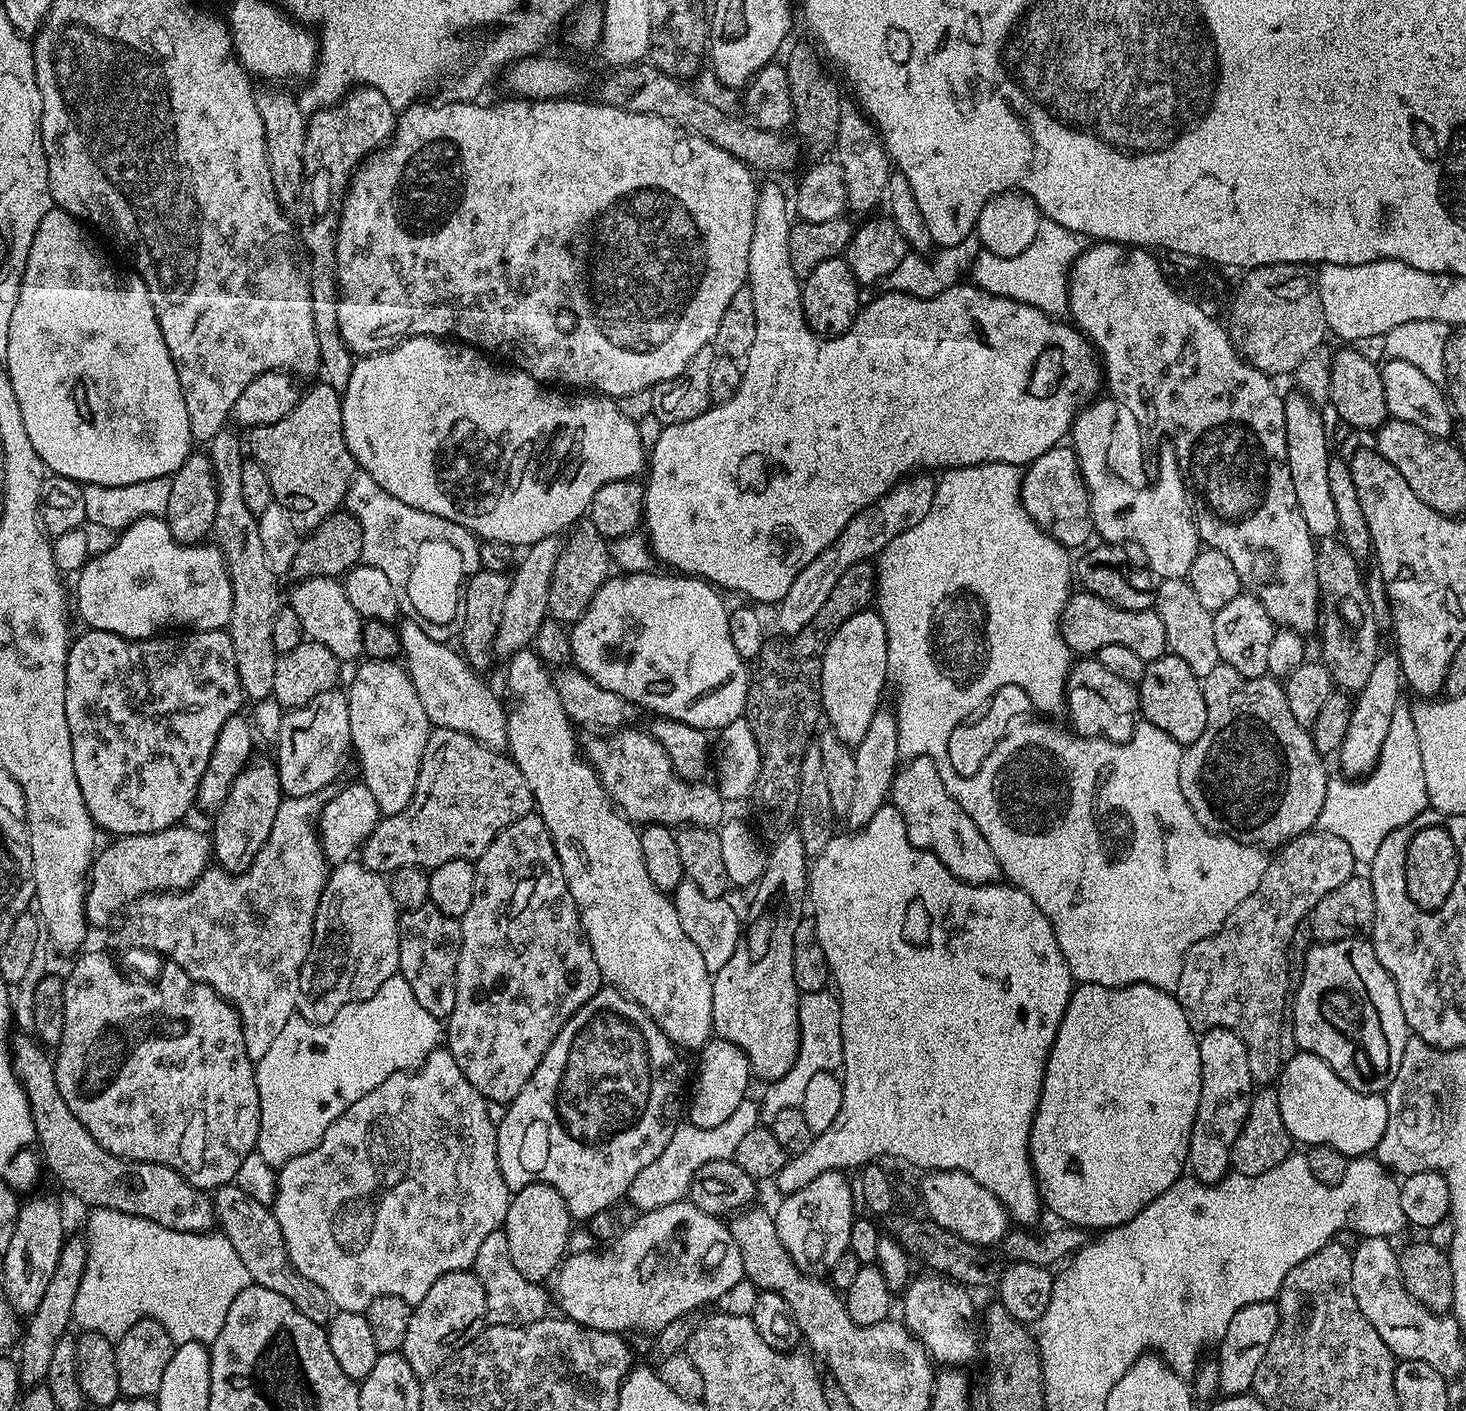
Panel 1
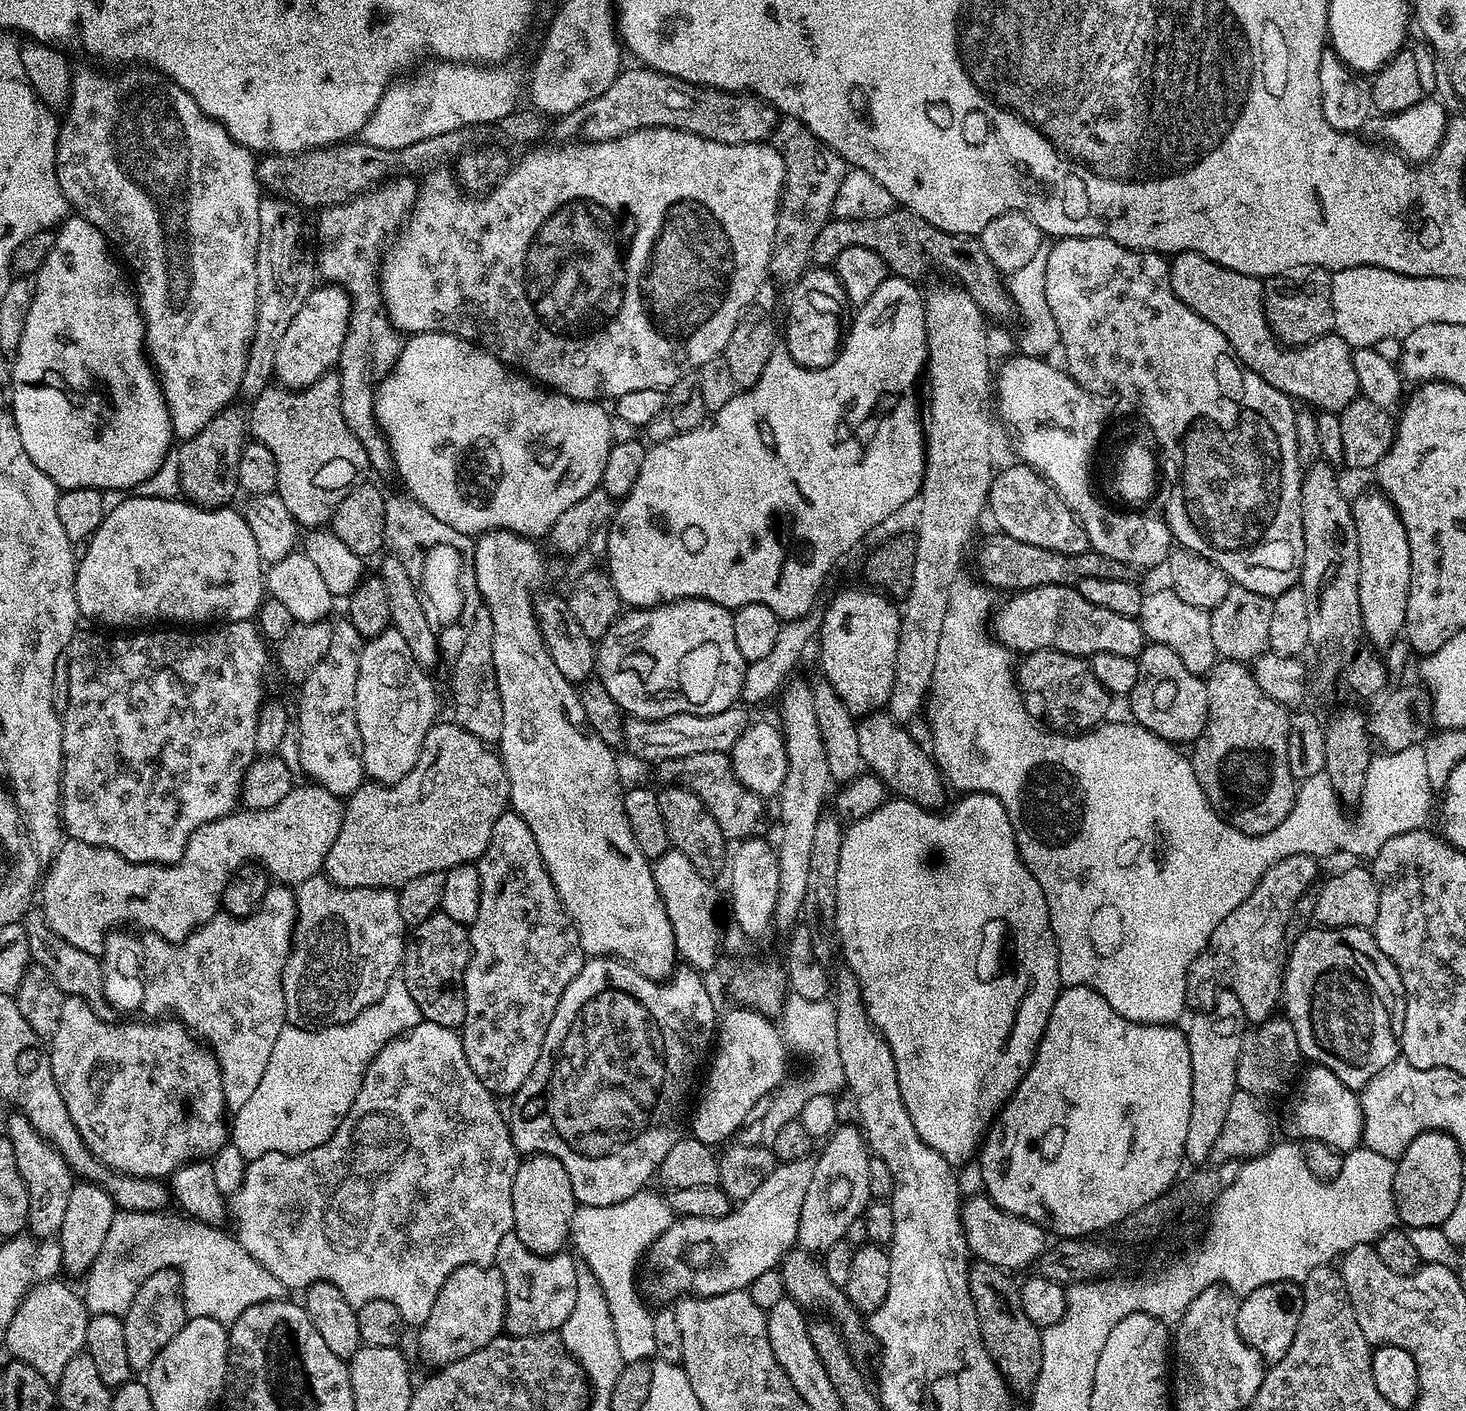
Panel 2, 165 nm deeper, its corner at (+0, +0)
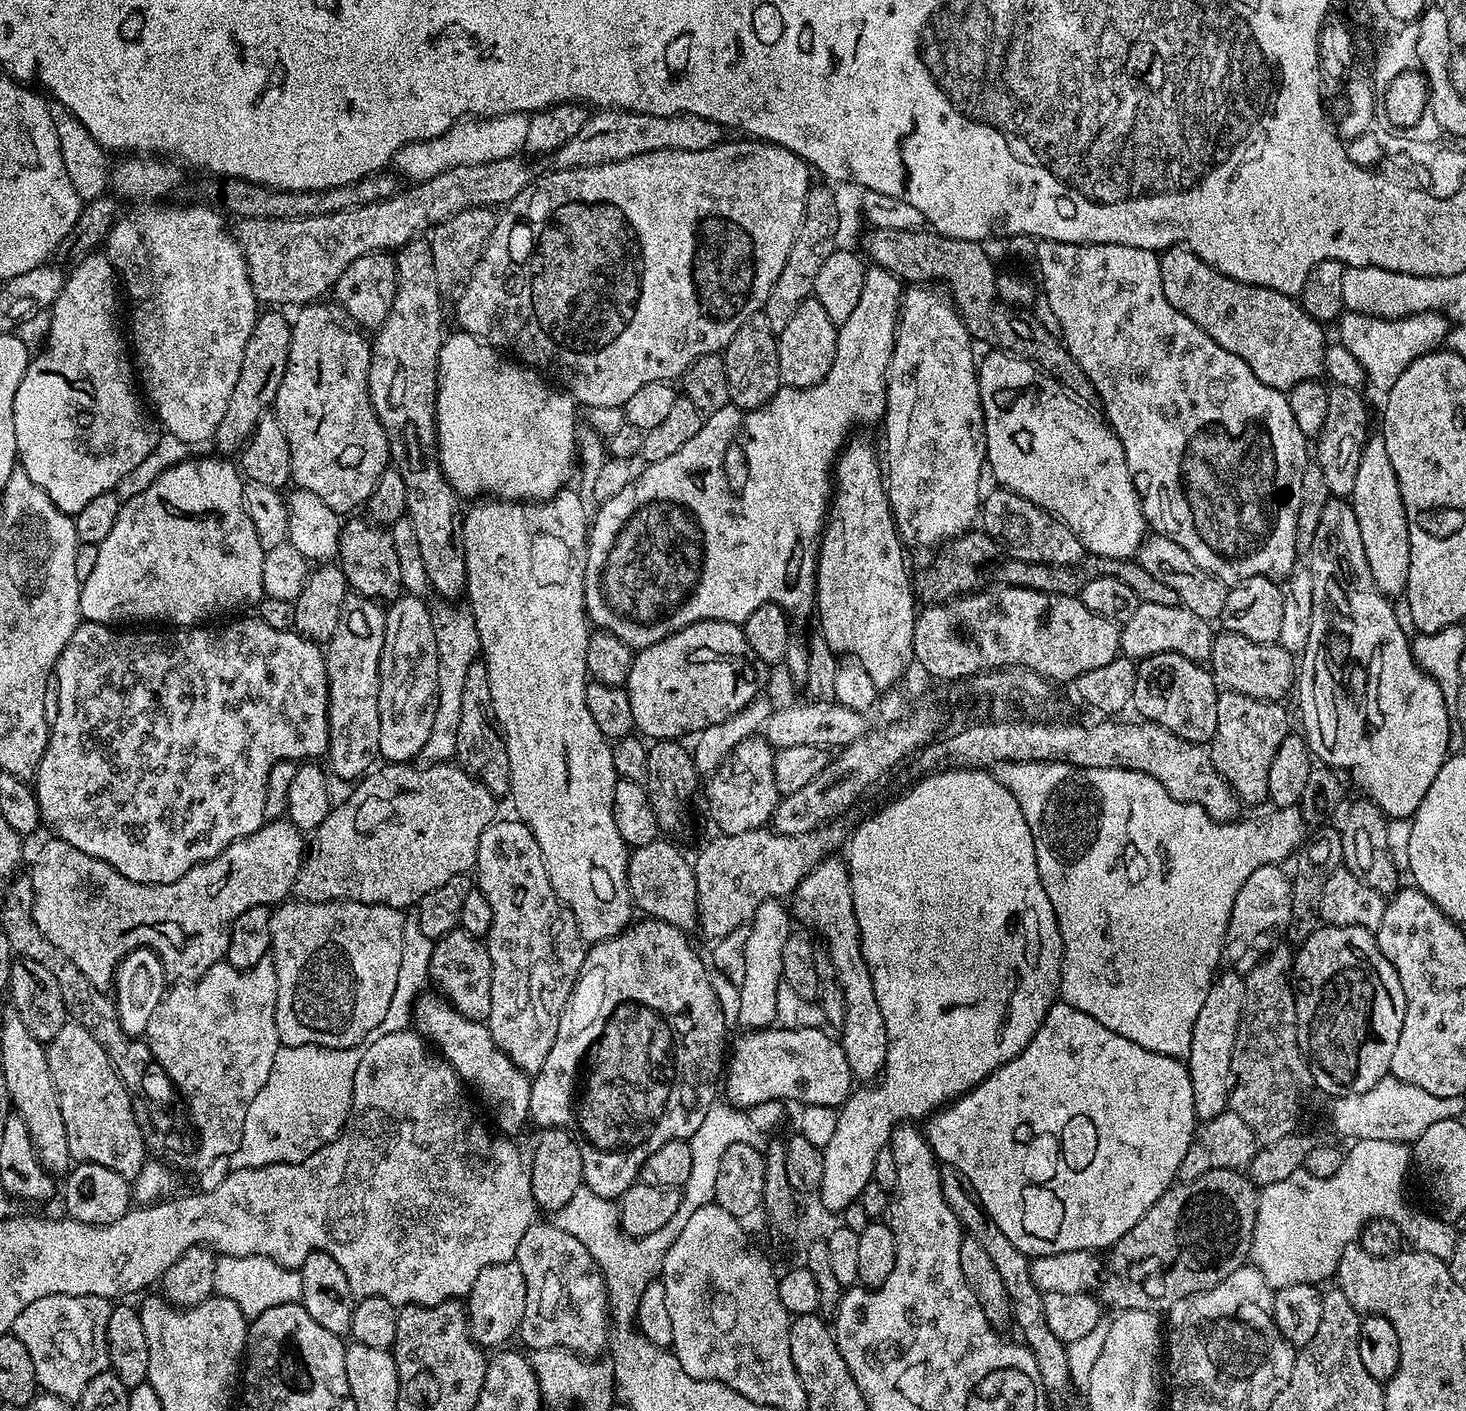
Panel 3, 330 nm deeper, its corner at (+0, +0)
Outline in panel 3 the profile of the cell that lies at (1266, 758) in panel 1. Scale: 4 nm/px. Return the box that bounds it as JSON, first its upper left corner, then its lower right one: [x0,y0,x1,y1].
[1208,690,1289,805]

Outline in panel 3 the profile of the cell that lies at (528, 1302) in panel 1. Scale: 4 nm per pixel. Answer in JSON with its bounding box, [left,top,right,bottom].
[515,1222,610,1358]

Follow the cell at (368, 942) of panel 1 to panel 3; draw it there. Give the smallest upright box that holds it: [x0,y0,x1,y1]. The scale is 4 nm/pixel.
[270,898,404,1048]

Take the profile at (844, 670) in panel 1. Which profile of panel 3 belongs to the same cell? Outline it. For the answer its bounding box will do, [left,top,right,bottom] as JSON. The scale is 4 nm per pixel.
[814,440,918,690]

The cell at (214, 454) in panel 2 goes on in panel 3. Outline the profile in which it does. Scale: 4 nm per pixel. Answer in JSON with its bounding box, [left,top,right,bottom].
[214,310,292,454]

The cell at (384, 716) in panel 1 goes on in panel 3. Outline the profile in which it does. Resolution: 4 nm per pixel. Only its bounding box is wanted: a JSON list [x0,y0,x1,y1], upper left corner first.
[378,594,440,762]

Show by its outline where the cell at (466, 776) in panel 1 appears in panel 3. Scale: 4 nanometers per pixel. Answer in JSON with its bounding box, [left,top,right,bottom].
[295,762,498,910]

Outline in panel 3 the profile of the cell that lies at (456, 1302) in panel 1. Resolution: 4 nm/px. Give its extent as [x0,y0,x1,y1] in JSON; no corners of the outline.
[466,1260,526,1350]

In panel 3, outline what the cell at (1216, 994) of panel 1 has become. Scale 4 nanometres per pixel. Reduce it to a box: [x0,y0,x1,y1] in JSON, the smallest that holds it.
[1223,864,1292,974]

